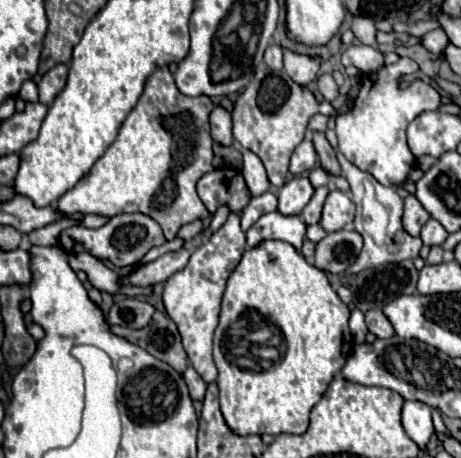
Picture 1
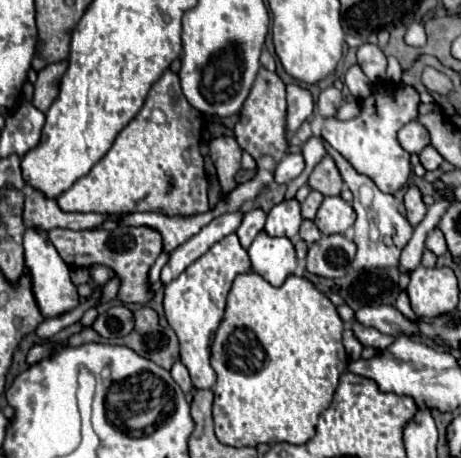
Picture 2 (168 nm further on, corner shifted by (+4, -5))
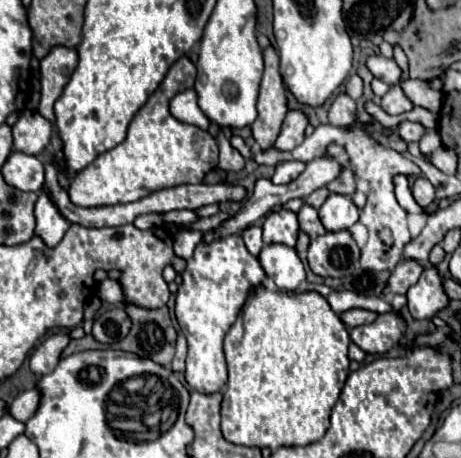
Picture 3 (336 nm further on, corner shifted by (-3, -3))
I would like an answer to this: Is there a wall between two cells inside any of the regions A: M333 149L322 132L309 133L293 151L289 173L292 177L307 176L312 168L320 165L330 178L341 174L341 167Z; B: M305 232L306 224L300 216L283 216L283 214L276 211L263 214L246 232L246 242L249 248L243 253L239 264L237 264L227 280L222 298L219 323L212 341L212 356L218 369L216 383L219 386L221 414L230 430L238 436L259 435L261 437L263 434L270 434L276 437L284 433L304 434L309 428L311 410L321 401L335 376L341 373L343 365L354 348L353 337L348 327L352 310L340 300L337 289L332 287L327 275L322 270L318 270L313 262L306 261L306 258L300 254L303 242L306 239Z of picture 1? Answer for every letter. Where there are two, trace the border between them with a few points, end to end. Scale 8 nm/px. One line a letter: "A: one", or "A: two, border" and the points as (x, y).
A: two, border (308, 134), (314, 149), (319, 163)
B: two, border (249, 248), (265, 240), (280, 239), (290, 243), (299, 252)

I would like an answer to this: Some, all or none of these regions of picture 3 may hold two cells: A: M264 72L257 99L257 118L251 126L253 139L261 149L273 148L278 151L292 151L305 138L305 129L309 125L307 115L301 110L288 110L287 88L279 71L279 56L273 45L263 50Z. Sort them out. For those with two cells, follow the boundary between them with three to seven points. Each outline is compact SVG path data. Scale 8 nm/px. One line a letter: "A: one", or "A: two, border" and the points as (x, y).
A: two, border (289, 110), (285, 114), (279, 132), (272, 143), (273, 147)

